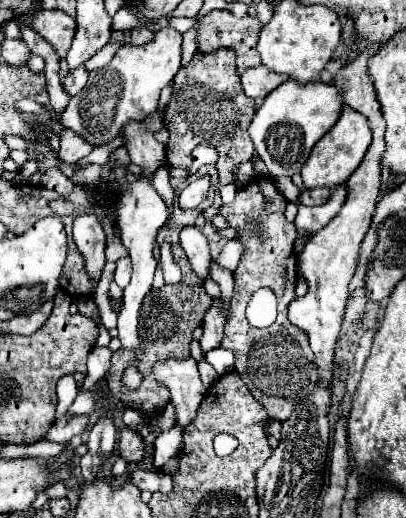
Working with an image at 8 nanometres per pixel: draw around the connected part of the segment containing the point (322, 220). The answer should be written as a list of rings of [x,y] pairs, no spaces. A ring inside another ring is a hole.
[[[342,184],[340,188],[334,188],[334,190],[332,190],[330,200],[328,200],[326,204],[322,204],[322,206],[310,208],[310,206],[300,204],[300,206],[298,206],[298,216],[296,216],[296,226],[298,226],[298,230],[300,230],[300,232],[310,232],[310,234],[314,234],[314,232],[318,232],[320,228],[324,228],[324,226],[332,220],[332,216],[336,216],[336,212],[338,212],[340,206],[344,204],[346,196],[348,196],[348,184]]]

